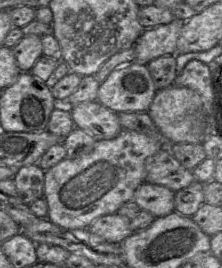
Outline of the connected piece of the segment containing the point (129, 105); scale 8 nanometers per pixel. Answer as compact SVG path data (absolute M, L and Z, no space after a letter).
M132 62L113 70L100 84L97 101L114 112L148 112L157 90L147 65Z

